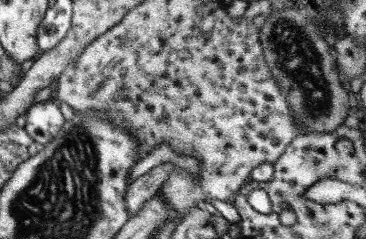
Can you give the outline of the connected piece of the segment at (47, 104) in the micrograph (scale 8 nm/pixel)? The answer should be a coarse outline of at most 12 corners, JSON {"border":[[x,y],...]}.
{"border":[[49,100],[26,109],[22,128],[40,146],[57,135],[64,122]]}

